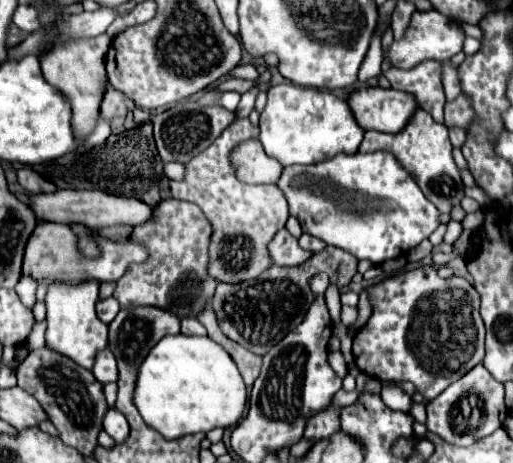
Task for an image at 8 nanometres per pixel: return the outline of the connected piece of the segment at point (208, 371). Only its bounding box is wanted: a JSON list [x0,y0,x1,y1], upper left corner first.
[135,336,247,438]

